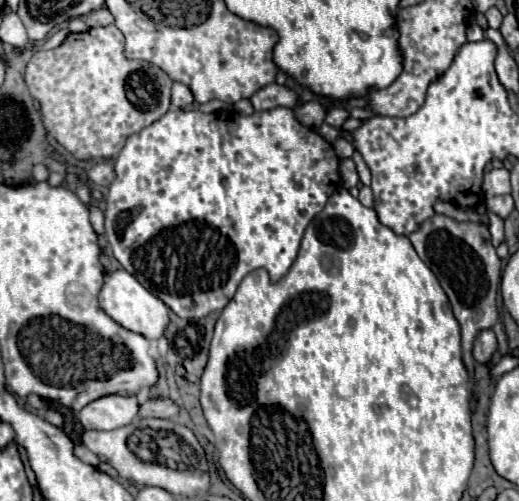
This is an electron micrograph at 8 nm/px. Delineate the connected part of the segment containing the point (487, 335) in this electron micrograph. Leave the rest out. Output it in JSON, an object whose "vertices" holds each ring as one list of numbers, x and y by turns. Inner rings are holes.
{"vertices":[[485,330,477,336,477,340,473,344,473,358,477,364,489,364,495,350,497,350,497,338,495,338,493,330]]}

